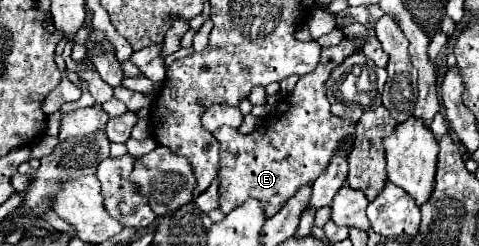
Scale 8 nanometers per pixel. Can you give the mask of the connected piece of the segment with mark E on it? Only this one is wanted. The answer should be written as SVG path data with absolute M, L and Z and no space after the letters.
M347 36L341 44L323 48L317 68L299 78L293 92L275 106L275 118L265 118L255 132L241 134L229 126L221 126L213 132L213 138L221 146L219 210L223 214L229 214L247 198L255 198L261 202L265 218L275 216L301 186L313 184L315 178L325 172L331 158L339 152L339 146L353 144L355 122L331 114L325 82L347 56L361 50L359 42L359 36Z

